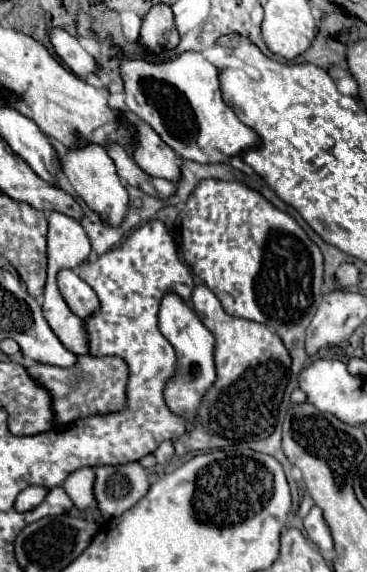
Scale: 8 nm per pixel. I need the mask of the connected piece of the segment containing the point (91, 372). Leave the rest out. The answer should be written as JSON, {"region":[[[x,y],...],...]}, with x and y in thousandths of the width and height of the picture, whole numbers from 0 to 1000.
{"region":[[[223,621],[207,638],[169,645],[142,638],[87,638],[76,652],[136,684],[147,694],[147,726],[163,743],[196,740],[245,726],[289,726],[343,715],[343,666],[349,638],[332,624],[256,624]]]}

